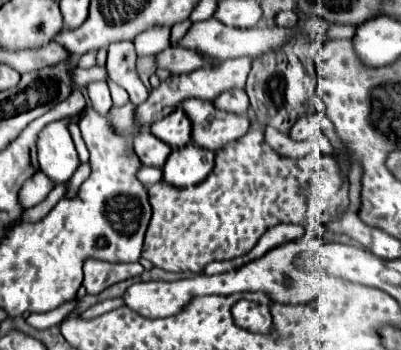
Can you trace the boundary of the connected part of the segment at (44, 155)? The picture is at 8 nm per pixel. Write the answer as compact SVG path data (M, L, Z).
M70 119L50 123L38 137L40 171L54 183L66 183L78 169L78 153L68 131Z

